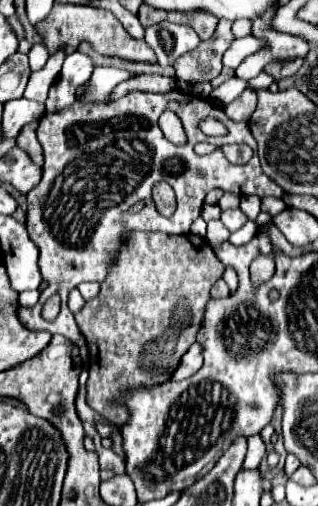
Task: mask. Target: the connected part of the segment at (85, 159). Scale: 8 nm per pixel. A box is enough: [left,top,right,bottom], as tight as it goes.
[21,90,283,362]

